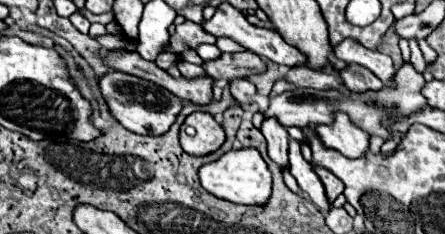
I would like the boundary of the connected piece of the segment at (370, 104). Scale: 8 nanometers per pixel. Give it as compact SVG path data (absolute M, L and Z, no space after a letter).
M404 61L402 67L396 71L396 77L392 79L392 85L386 85L378 91L356 93L344 85L340 89L326 89L326 91L296 87L292 91L284 91L282 95L270 99L270 107L264 113L264 117L276 117L284 127L292 127L292 125L306 127L306 125L332 123L334 113L346 113L354 125L360 125L360 129L364 129L366 133L378 135L388 141L388 129L384 129L384 113L388 113L388 109L396 109L400 117L410 117L412 113L420 113L428 105L422 95L424 85L426 85L424 75L416 71L410 61Z

